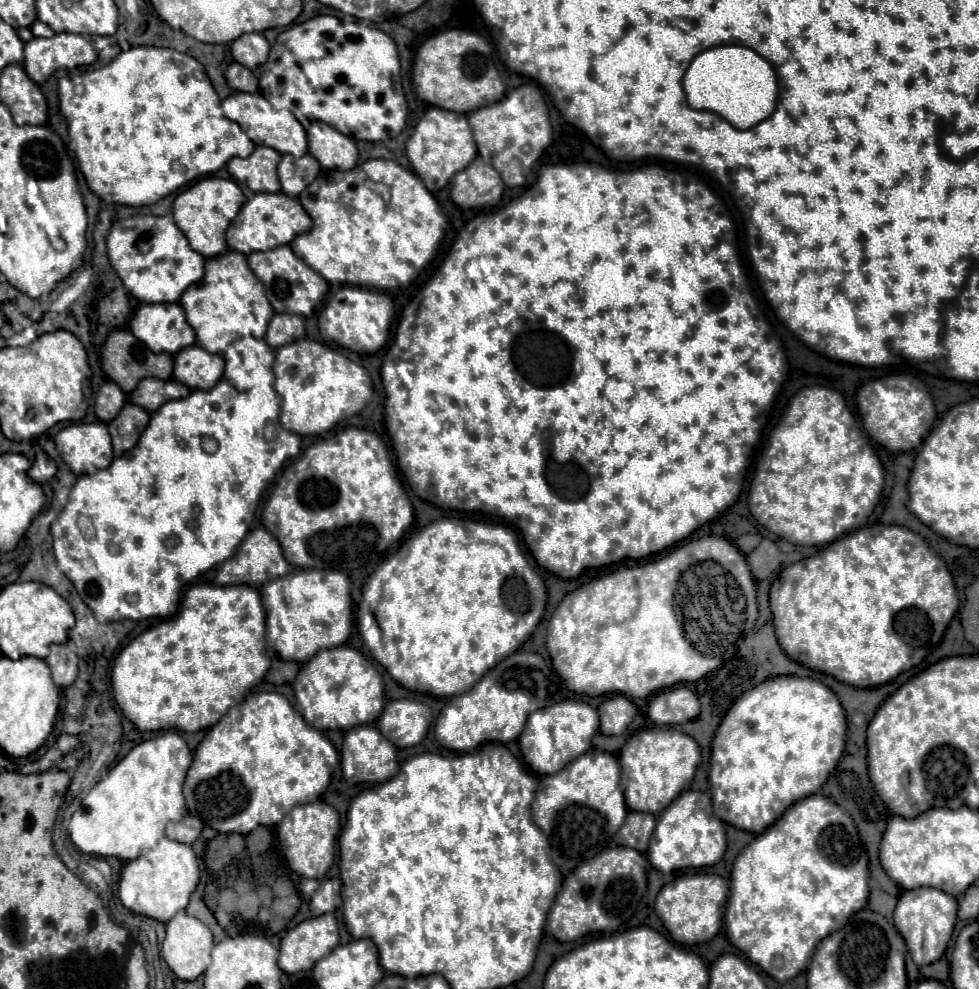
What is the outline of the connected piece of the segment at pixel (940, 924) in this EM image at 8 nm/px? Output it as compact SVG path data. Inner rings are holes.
M916 888L916 890L902 892L898 906L894 910L894 924L902 934L912 954L912 960L918 966L932 964L944 954L952 938L954 922L956 922L956 900L936 888Z

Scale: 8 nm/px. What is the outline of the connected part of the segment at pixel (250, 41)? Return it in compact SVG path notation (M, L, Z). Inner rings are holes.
M244 34L232 42L230 52L236 62L254 70L266 62L270 54L270 44L262 34Z

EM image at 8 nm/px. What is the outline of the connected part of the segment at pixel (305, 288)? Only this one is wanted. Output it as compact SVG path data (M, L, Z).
M278 246L268 252L252 252L248 254L248 266L264 284L266 296L276 312L312 316L328 290L328 282L320 274L316 274L312 268L308 268L308 264L304 264L290 250L290 246Z

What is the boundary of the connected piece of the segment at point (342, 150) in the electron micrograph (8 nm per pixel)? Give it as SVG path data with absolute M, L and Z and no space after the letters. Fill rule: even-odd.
M318 120L308 128L308 152L326 170L348 170L358 162L358 148L354 140Z

